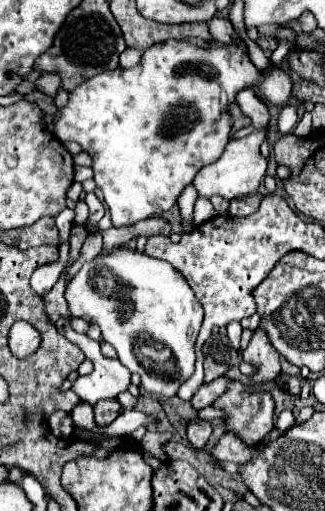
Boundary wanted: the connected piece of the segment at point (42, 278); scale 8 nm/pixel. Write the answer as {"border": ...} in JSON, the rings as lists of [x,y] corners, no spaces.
{"border":[[[69,241],[62,243],[62,245],[59,246],[60,259],[58,259],[56,263],[38,267],[38,269],[32,273],[30,285],[32,285],[32,289],[34,289],[38,295],[46,295],[46,293],[54,287],[54,283],[58,281],[58,277],[60,277],[60,273],[62,273],[62,269],[64,269],[64,265],[66,265],[68,260],[68,249]]]}

